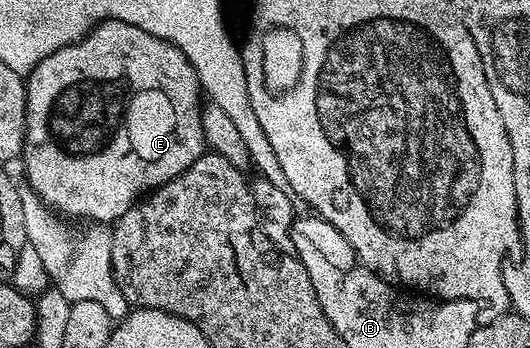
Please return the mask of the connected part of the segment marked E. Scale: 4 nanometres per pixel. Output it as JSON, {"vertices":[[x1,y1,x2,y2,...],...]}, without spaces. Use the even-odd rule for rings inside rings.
{"vertices":[[101,21,85,37,60,47,48,59,44,59,25,78,26,83,26,148,20,158,26,164,26,181,34,193,46,205,51,205,58,215,67,213,70,217,83,217,86,223,113,223,123,217,135,203,151,191,160,188,174,177,179,177,207,148,202,130,202,107,204,94,198,84,194,64,177,49,171,41,160,39,132,23,123,21]]}

